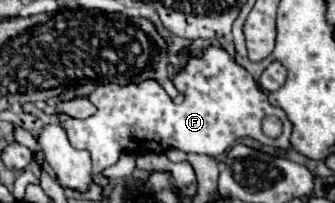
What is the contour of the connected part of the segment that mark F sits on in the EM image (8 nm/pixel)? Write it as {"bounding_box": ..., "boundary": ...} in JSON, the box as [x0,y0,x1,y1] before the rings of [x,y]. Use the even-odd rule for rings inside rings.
{"bounding_box":[60,48,292,174],"boundary":[[[208,48],[204,56],[200,58],[190,58],[190,62],[172,78],[176,90],[186,94],[186,100],[182,104],[174,104],[172,98],[164,92],[164,88],[158,82],[144,80],[140,84],[128,84],[128,86],[118,86],[118,84],[106,84],[98,86],[90,100],[98,108],[98,112],[92,118],[86,120],[76,120],[60,114],[60,120],[64,124],[64,130],[68,134],[68,140],[72,146],[80,150],[88,150],[92,156],[92,172],[100,174],[104,168],[112,166],[118,162],[122,152],[164,152],[166,148],[178,148],[184,152],[194,152],[194,154],[206,154],[206,156],[220,156],[224,154],[236,140],[250,136],[266,146],[276,146],[276,148],[290,148],[290,132],[292,132],[292,122],[284,114],[284,110],[270,106],[266,94],[256,88],[254,78],[238,66],[222,48]],[[266,116],[278,116],[282,120],[282,134],[278,138],[268,138],[262,128],[260,120]]]}

